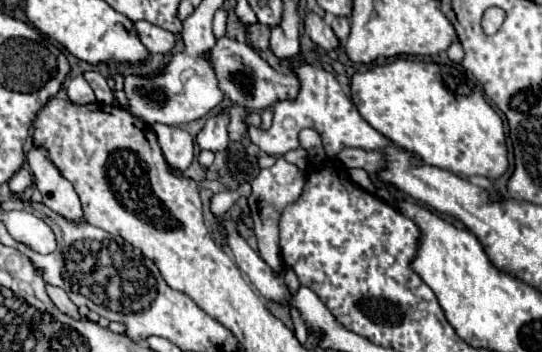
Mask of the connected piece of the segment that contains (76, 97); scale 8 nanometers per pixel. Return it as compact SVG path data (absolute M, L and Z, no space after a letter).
M83 75L71 79L71 83L69 83L69 87L67 87L67 95L69 95L69 99L71 99L73 103L77 103L77 105L89 105L89 103L95 103L95 101L97 101L91 85L87 83L87 79L85 79Z

